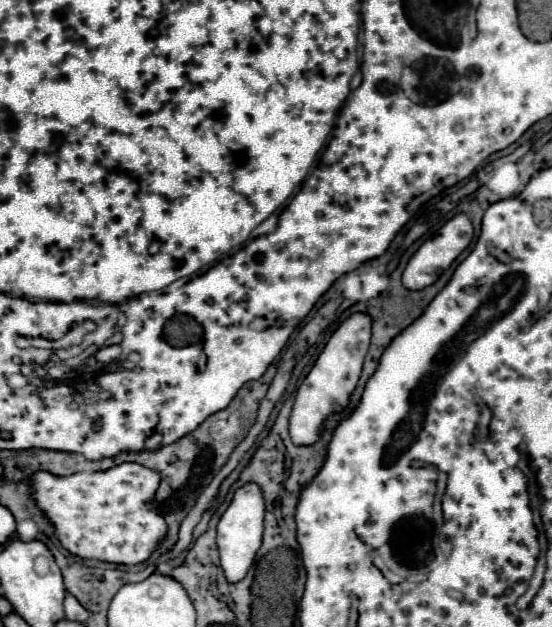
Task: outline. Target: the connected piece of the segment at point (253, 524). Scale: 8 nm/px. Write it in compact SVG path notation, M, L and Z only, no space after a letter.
M246 484L244 488L240 488L234 494L232 504L222 514L220 524L218 524L220 564L222 564L222 570L224 570L224 576L226 576L226 580L230 584L240 582L248 574L248 570L250 570L250 566L252 566L252 562L256 558L256 552L260 550L260 544L262 544L262 530L264 530L262 520L264 520L262 492L254 484Z

